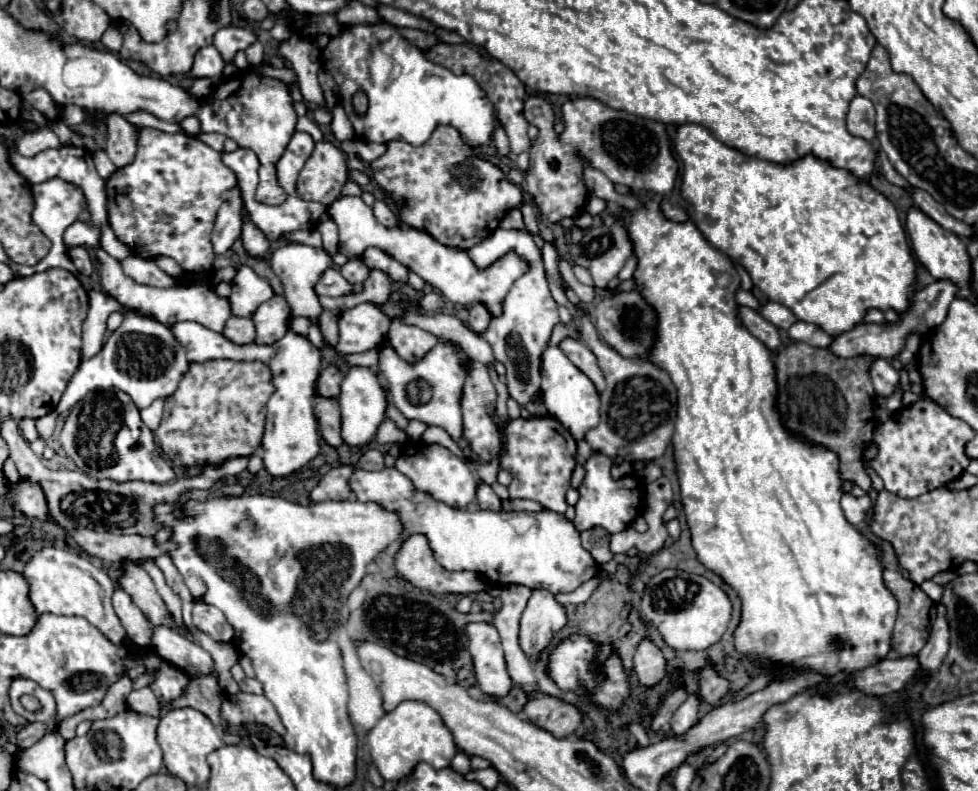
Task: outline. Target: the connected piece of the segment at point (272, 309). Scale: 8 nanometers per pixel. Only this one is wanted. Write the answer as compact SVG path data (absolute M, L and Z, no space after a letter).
M275 296L263 302L251 318L257 328L255 344L275 344L289 330L289 318L291 318L289 304L285 302L285 298Z

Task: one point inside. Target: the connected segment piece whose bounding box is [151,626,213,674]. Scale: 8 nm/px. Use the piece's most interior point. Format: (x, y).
(168, 643)

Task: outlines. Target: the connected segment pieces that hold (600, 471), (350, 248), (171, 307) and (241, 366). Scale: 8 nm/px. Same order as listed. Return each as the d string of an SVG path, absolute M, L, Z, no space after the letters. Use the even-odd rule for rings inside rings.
M591 454L591 458L583 464L585 468L585 480L577 488L579 490L579 502L575 504L575 520L573 526L579 532L585 532L589 528L601 526L609 534L621 532L629 528L641 514L643 514L643 486L639 478L611 478L611 468L615 466L615 458L605 454Z
M341 196L333 204L327 206L327 212L331 220L339 228L339 244L345 250L347 258L361 258L363 250L369 246L377 246L391 254L397 262L401 262L405 268L411 272L419 274L427 284L435 286L441 290L441 294L459 304L459 306L473 306L473 304L483 304L487 306L491 316L499 316L503 312L503 298L507 296L511 284L527 270L525 262L519 260L515 254L507 254L493 262L491 266L479 270L471 258L467 256L465 250L453 248L453 246L443 246L435 242L427 232L411 228L411 226L399 226L399 228L385 228L379 224L373 216L373 210L359 198L359 196Z
M103 250L97 252L97 260L101 264L101 286L107 294L117 298L121 304L129 304L133 310L139 310L143 314L151 314L151 318L155 318L163 324L173 324L179 320L193 320L213 332L223 332L223 326L225 326L227 318L231 316L229 300L219 298L211 284L193 284L193 286L179 284L179 286L171 286L171 288L141 286L141 284L133 282L131 278L127 278L121 270L119 260L107 256Z
M209 360L203 364L191 364L175 394L165 400L163 420L155 430L155 440L163 448L163 456L177 468L193 466L221 466L223 462L239 456L251 456L263 438L265 428L265 404L273 394L271 370L263 362L235 362L235 360Z

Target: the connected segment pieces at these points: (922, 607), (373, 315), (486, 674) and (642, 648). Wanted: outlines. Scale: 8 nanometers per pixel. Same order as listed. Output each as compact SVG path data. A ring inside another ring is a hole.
M885 570L883 574L885 586L895 594L897 602L899 602L899 616L895 622L895 634L893 634L893 650L891 650L891 658L905 658L905 656L913 656L917 654L931 632L931 622L935 620L935 602L911 580L905 580L899 572L895 570Z
M357 304L339 314L337 354L357 354L381 346L387 338L389 318L375 304Z
M469 624L467 634L481 690L489 696L505 696L511 690L513 682L507 674L499 632L491 624Z
M643 640L635 652L635 674L637 674L637 680L641 686L645 688L653 688L655 684L659 684L667 670L665 670L665 658L661 654L661 650L651 644L649 640Z

